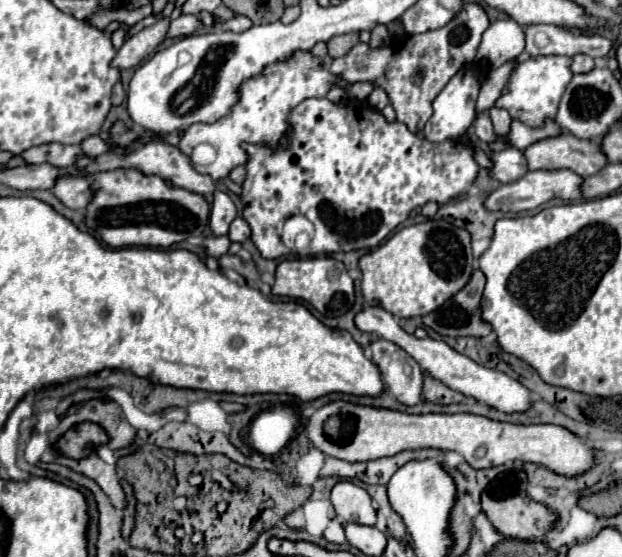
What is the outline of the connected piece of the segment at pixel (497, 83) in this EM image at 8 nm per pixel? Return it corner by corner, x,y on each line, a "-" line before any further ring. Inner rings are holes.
516,62
502,64
500,68
496,68
496,70
492,70
492,72
488,74
486,82
484,82
482,88
480,88
480,96
478,96
478,104
476,104
476,110
478,110
478,112
486,112
486,110
490,110
490,108
494,106
496,98
502,94
502,88
504,88
504,84
506,84
506,80
508,80
508,74
512,72
514,64
516,64

